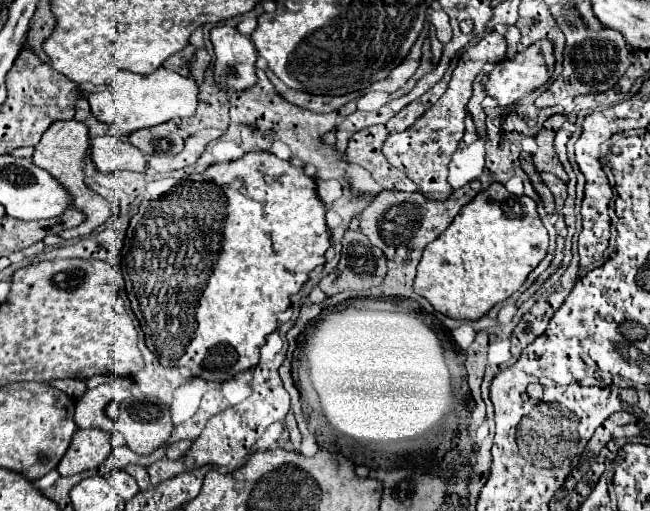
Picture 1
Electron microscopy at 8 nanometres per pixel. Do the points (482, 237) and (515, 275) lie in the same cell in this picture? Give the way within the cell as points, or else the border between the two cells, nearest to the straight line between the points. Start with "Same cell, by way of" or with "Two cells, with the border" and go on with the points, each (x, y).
Same cell, by way of (500, 252)

